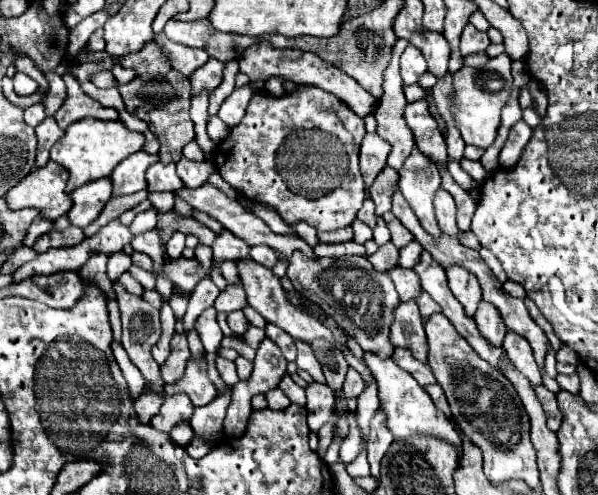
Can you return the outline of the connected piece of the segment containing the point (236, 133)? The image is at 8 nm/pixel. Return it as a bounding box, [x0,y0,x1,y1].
[214,86,366,230]

